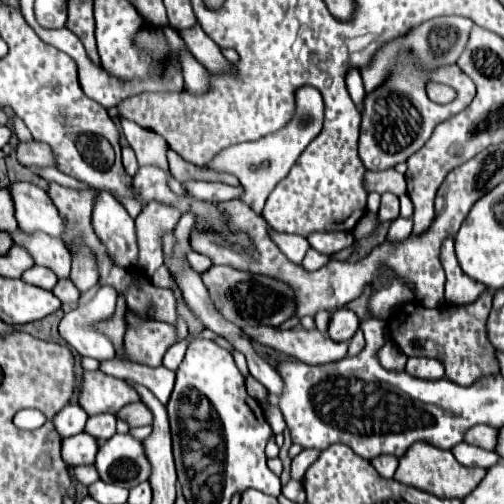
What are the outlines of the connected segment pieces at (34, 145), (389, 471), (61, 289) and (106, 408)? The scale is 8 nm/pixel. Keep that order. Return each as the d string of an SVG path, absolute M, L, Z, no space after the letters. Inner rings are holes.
M39 141L19 143L17 145L17 159L27 167L39 167L39 169L57 167L51 147L45 143L39 143Z
M379 455L379 457L371 459L371 465L375 465L375 469L379 471L379 475L383 475L383 477L393 477L393 473L395 473L395 469L397 469L397 457Z
M59 281L57 287L53 287L53 293L59 297L61 303L77 303L79 299L79 289L71 281Z
M87 371L83 377L83 391L79 405L89 415L117 413L129 403L139 401L139 393L125 381L105 375L103 371Z

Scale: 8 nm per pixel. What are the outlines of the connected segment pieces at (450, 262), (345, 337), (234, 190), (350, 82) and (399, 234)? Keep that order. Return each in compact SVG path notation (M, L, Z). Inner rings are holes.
M447 239L441 247L441 263L447 275L447 283L445 283L445 299L453 305L467 305L477 301L477 297L481 297L487 289L485 285L473 281L471 277L467 277L463 273L463 269L457 263L457 255L453 249L453 239Z
M343 307L331 315L329 337L333 341L349 341L357 329L359 329L359 317L351 309Z
M189 181L185 183L185 189L189 189L189 195L205 201L205 203L219 203L229 199L239 199L243 195L243 187L231 187L225 183L211 183L211 181Z
M351 69L349 71L349 79L347 79L347 89L349 89L349 95L353 99L353 103L357 105L357 109L363 109L363 99L365 99L365 87L363 87L363 81L361 81L361 73Z
M397 217L397 221L391 223L391 229L389 229L387 239L391 239L391 241L401 241L401 239L409 237L411 231L413 231L413 219Z

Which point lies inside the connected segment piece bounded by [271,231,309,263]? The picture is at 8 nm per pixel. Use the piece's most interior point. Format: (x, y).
(294, 246)

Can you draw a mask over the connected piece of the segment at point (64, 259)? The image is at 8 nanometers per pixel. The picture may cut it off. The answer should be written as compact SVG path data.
M19 231L13 233L13 241L17 245L23 245L25 249L29 249L29 253L35 259L35 265L53 269L59 279L71 277L71 257L69 257L69 249L65 249L63 241L57 241L55 237L49 237L45 233L35 233L33 237L25 237Z

